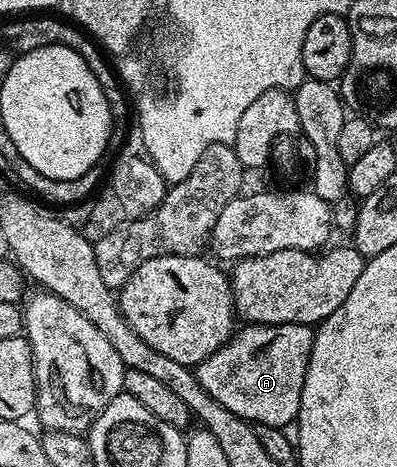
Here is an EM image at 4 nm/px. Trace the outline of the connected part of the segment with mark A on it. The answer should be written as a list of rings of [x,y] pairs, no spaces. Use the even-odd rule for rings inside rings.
[[[244,324],[228,343],[219,346],[206,360],[194,367],[198,384],[234,416],[256,426],[282,427],[299,419],[302,384],[310,364],[313,327],[302,324],[257,326]]]

